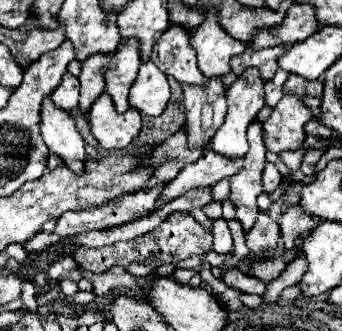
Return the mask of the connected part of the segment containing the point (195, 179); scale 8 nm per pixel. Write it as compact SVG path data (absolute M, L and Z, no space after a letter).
M205 148L195 162L183 166L183 170L163 188L159 204L155 208L161 208L165 202L183 196L187 190L193 190L199 186L201 188L215 186L219 180L231 178L235 172L239 172L241 166L243 166L243 158L225 160L217 152Z

